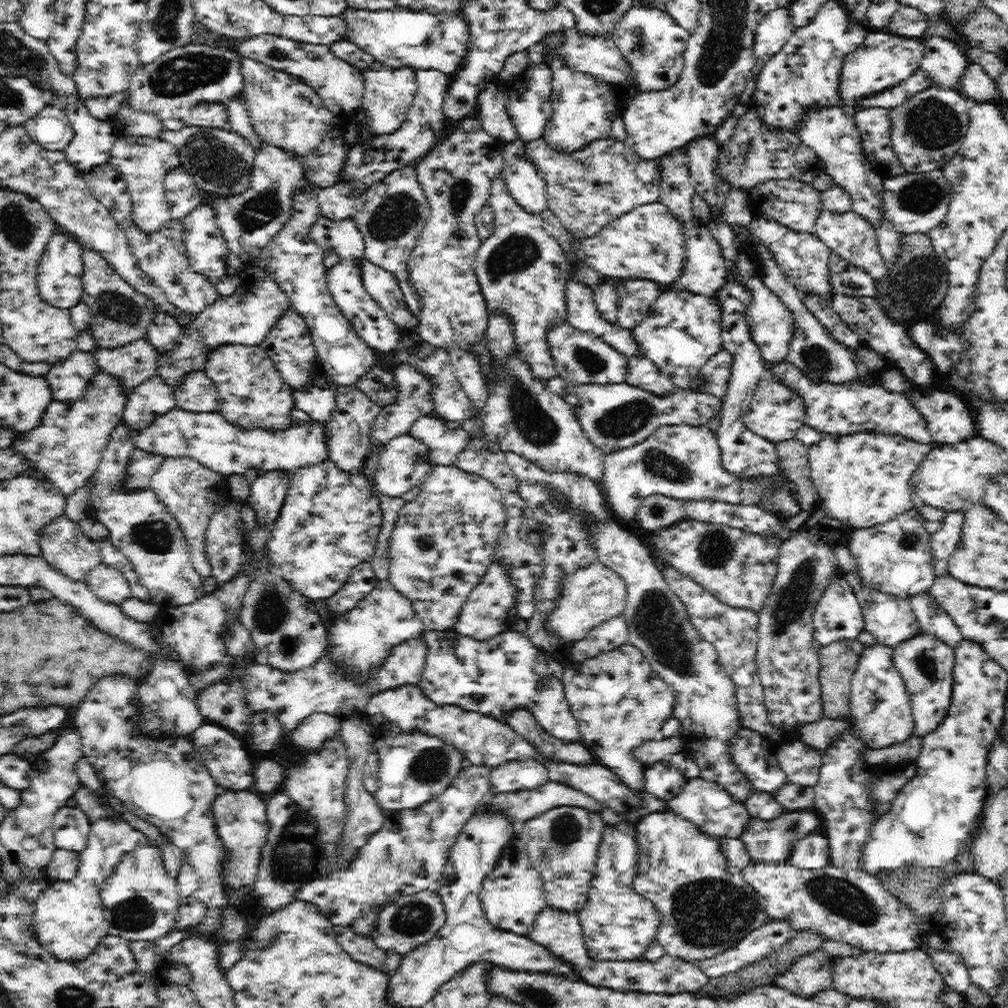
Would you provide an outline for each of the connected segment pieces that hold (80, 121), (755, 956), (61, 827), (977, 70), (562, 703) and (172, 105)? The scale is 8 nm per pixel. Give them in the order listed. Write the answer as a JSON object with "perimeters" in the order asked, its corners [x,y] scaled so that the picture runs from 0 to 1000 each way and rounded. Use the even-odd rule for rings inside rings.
{"perimeters":[[[[69,98],[67,103],[63,107],[72,129],[72,136],[68,139],[67,145],[63,149],[65,157],[78,170],[84,171],[108,161],[108,151],[111,149],[117,132],[109,119],[100,120],[94,118],[85,107],[81,99]]],[[[763,913],[741,930],[731,935],[726,940],[710,946],[708,950],[700,950],[688,954],[703,970],[722,968],[743,956],[758,951],[766,942],[772,942],[789,927],[782,913]]],[[[59,802],[53,813],[54,837],[58,842],[81,845],[86,838],[89,818],[86,810],[78,802]]],[[[962,63],[951,81],[951,91],[958,97],[967,99],[969,102],[990,100],[991,89],[987,81],[971,63]]],[[[510,622],[484,635],[458,631],[448,623],[421,627],[424,651],[417,683],[425,694],[434,699],[454,699],[468,706],[500,714],[512,703],[527,706],[541,727],[549,732],[573,736],[574,717],[561,692],[557,675],[546,668],[536,644]]],[[[187,44],[186,46],[179,46],[179,48],[168,50],[161,56],[158,56],[155,60],[147,63],[146,64],[140,64],[139,67],[130,75],[128,86],[123,91],[124,103],[127,103],[128,107],[137,108],[139,111],[153,112],[159,118],[159,121],[163,124],[165,129],[179,129],[181,126],[186,126],[190,116],[188,113],[190,111],[190,107],[196,102],[200,101],[216,101],[221,102],[228,96],[238,96],[239,90],[242,87],[242,76],[238,72],[238,60],[236,60],[236,54],[230,50],[222,50],[215,48],[214,46],[204,46],[198,44]]]]}

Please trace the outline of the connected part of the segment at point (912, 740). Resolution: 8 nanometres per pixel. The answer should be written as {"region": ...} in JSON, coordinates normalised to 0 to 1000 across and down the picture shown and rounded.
{"region":[[[905,729],[893,738],[879,740],[873,744],[859,744],[855,749],[856,757],[861,760],[890,758],[896,755],[907,756],[915,746],[915,731]]]}

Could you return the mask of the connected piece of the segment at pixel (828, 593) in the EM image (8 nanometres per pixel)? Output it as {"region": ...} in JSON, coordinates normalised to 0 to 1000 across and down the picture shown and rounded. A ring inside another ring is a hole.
{"region":[[[833,567],[827,569],[827,574],[816,587],[806,610],[808,617],[807,635],[813,641],[819,641],[824,637],[837,634],[848,634],[854,626],[858,626],[856,605],[847,585],[840,578]]]}

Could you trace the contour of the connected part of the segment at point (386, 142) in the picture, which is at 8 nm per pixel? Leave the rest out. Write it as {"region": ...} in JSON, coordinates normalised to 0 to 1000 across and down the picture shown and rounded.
{"region":[[[412,69],[412,76],[414,90],[399,125],[389,133],[368,133],[360,142],[346,146],[336,181],[349,184],[355,193],[361,192],[366,185],[377,181],[384,173],[420,156],[432,142],[434,131],[442,124],[439,105],[445,88],[444,73],[436,69]]]}

